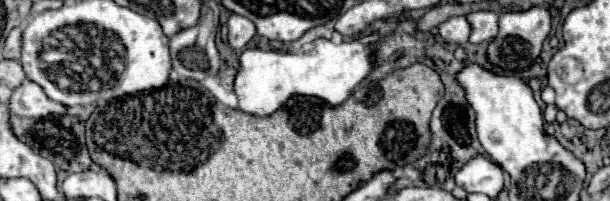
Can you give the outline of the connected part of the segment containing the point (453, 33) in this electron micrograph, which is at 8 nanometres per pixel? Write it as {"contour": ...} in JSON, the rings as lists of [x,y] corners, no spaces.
{"contour":[[[453,16],[439,26],[439,34],[449,44],[465,44],[471,34],[471,24],[465,16]]]}

